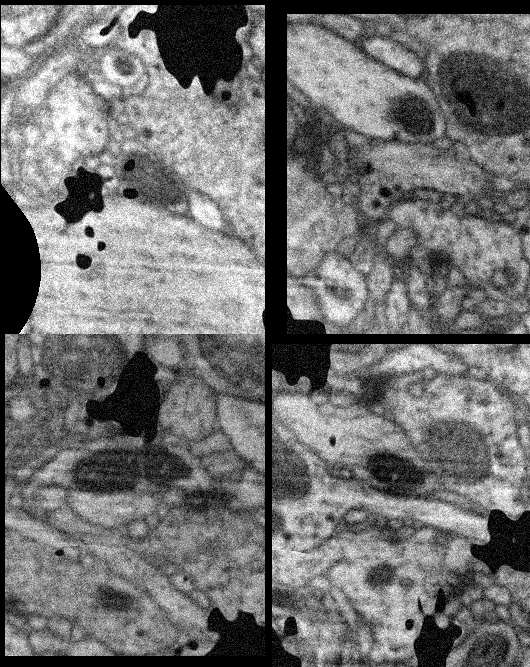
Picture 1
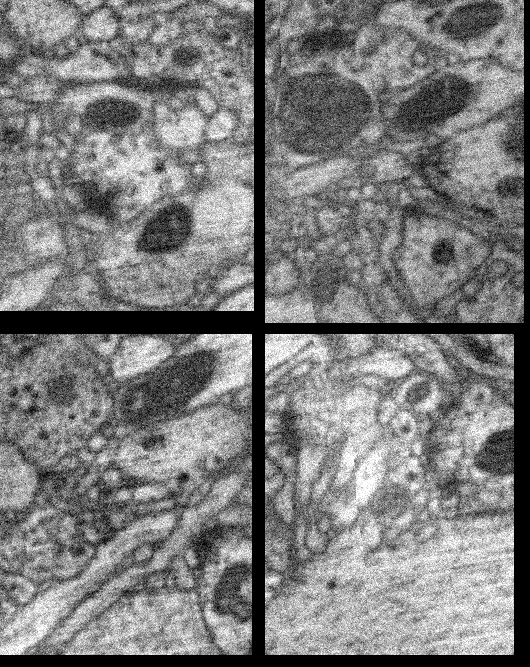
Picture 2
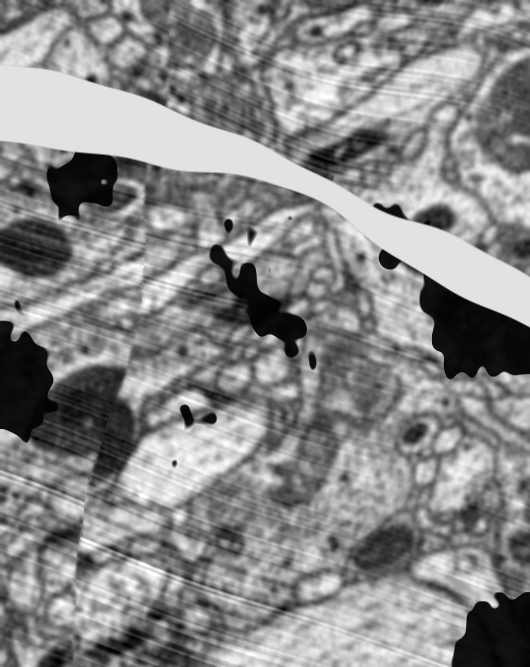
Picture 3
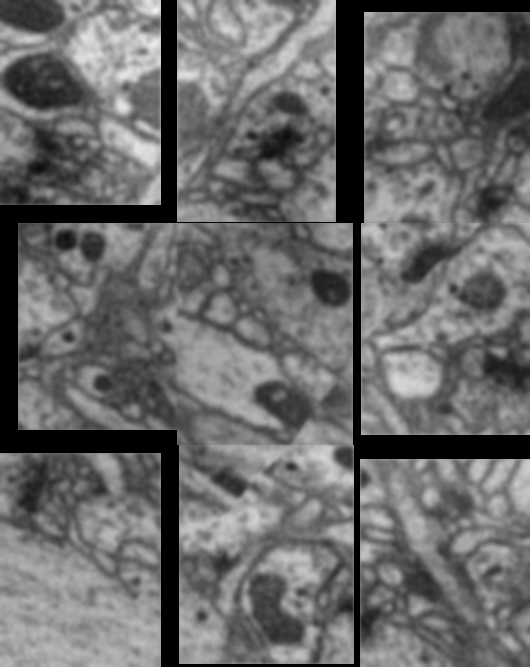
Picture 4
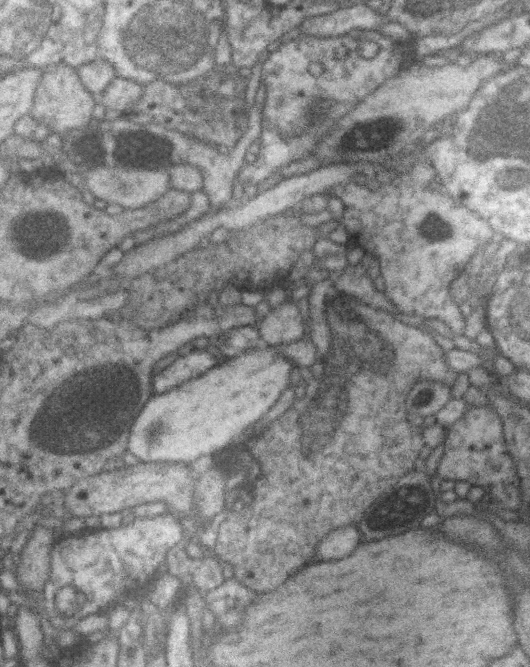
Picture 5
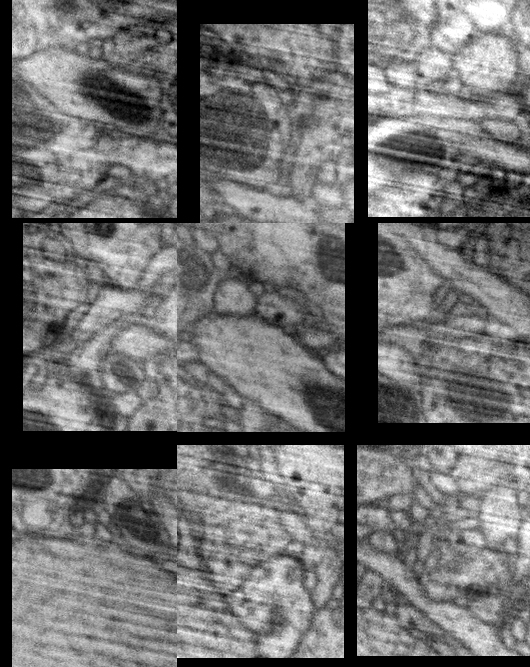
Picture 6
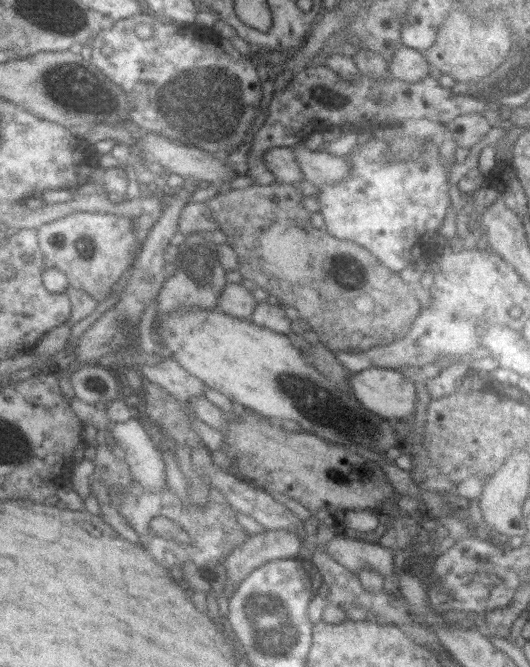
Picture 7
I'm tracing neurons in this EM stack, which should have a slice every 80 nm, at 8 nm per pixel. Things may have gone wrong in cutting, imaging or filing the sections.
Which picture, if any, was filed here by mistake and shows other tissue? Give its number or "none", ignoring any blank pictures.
none

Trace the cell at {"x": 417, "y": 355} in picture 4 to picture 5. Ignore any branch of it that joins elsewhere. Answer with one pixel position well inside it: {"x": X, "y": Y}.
{"x": 197, "y": 362}

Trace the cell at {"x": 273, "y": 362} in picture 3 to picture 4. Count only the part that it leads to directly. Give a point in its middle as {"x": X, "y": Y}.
{"x": 221, "y": 309}

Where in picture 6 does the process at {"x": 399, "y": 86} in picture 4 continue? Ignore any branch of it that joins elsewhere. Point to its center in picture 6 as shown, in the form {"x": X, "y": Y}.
{"x": 433, "y": 65}

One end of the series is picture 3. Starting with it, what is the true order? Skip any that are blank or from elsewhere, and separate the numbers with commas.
3, 5, 1, 6, 2, 7, 4

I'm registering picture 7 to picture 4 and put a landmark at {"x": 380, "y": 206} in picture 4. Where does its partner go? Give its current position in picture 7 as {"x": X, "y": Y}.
{"x": 381, "y": 181}

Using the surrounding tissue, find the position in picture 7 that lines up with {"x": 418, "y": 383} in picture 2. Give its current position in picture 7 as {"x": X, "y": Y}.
{"x": 97, "y": 376}

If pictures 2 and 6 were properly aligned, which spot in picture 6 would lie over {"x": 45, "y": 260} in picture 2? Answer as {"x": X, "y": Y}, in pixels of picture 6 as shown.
{"x": 493, "y": 280}

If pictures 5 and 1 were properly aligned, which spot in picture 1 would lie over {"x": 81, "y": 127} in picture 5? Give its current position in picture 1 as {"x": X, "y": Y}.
{"x": 166, "y": 447}

